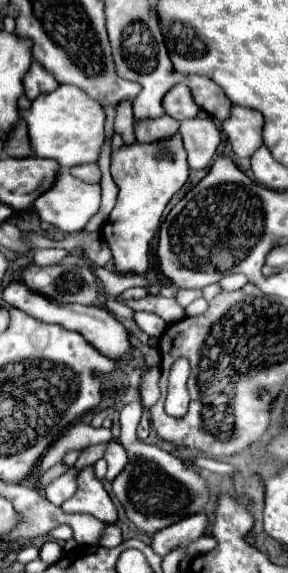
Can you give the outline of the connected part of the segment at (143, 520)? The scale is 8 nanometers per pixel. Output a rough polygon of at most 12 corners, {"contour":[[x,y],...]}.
{"contour":[[139,402],[115,442],[129,462],[113,480],[129,520],[153,534],[201,512],[205,480],[135,434]]}

